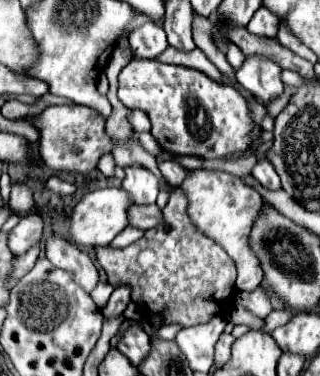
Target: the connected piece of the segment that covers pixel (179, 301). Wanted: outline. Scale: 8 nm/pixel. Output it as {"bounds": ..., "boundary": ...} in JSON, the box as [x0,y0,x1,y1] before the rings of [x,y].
{"bounds":[95,187,237,327],"boundary":[[[173,187],[169,195],[169,203],[163,209],[163,219],[157,227],[145,231],[145,235],[125,249],[115,247],[99,247],[95,249],[99,265],[105,269],[109,283],[129,283],[133,287],[131,299],[145,311],[145,313],[161,313],[165,323],[179,323],[183,327],[191,327],[197,323],[209,321],[215,313],[223,311],[223,305],[231,301],[233,283],[237,277],[237,269],[233,259],[209,237],[203,237],[191,219],[187,217],[187,197],[183,197],[183,189]]]}

